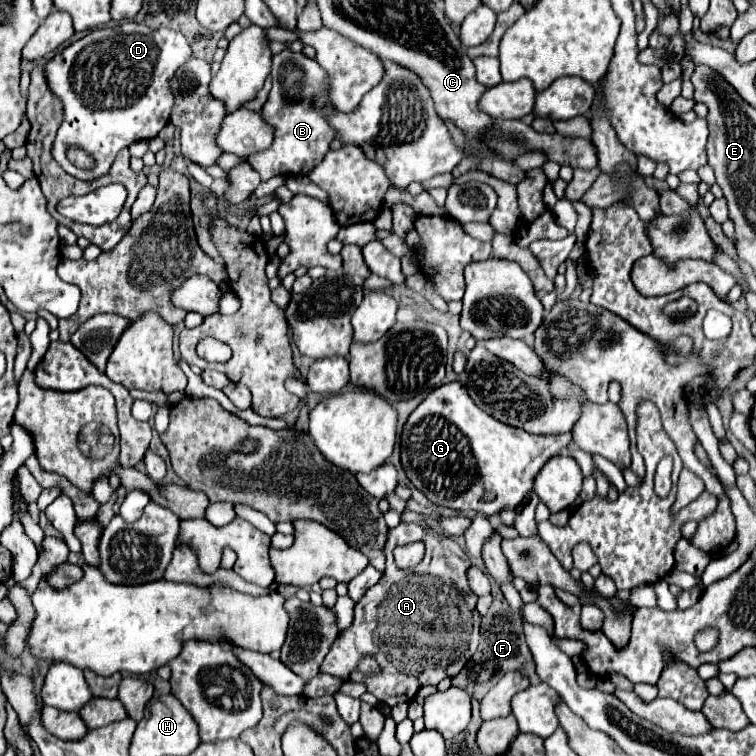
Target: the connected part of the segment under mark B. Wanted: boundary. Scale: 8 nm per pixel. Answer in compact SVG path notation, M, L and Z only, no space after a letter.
M284 50L272 58L272 90L266 104L262 106L262 118L274 128L272 146L248 156L246 160L260 174L262 182L274 176L308 176L330 150L330 142L338 136L328 124L332 112L330 106L316 108L314 100L322 92L326 72L312 58L306 58L302 52L294 54Z

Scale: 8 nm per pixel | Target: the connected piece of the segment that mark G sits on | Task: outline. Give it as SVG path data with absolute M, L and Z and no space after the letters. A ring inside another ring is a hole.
M448 382L436 390L432 390L426 400L410 414L410 420L404 424L402 432L402 466L410 482L434 504L446 506L452 510L474 510L484 516L500 514L504 508L516 510L526 496L532 492L534 478L542 470L542 466L562 448L572 442L572 432L550 434L550 436L534 436L522 428L514 428L494 420L490 414L482 412L474 400L468 396L466 386L460 382ZM486 490L496 492L494 502L482 502L482 494Z

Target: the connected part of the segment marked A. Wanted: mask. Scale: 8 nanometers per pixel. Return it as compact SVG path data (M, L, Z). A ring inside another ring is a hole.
M400 522L396 528L388 532L388 540L384 544L386 556L386 570L376 586L372 586L364 598L356 604L356 616L352 626L342 632L336 642L332 644L330 652L326 654L320 670L340 678L342 682L362 682L366 684L368 692L372 692L382 704L396 706L402 702L412 702L416 692L422 686L436 686L446 676L456 676L470 656L478 648L480 638L480 614L476 610L476 594L470 592L466 572L472 566L466 552L454 542L450 536L444 536L436 530L424 530L420 524L404 524ZM414 540L422 540L426 544L426 556L414 570L402 570L396 566L392 550L398 544L408 544ZM368 652L382 652L382 672L378 674L362 674L358 672L358 662Z

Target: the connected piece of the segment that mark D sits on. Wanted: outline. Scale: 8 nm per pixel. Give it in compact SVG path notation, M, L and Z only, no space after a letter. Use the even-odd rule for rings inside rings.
M138 22L98 28L58 52L46 64L50 90L64 102L64 122L52 144L52 158L78 180L104 176L122 148L136 140L152 140L168 124L174 104L170 78L190 56L192 50L182 32L152 30ZM70 144L84 146L94 156L94 170L80 170L68 162L66 146Z

